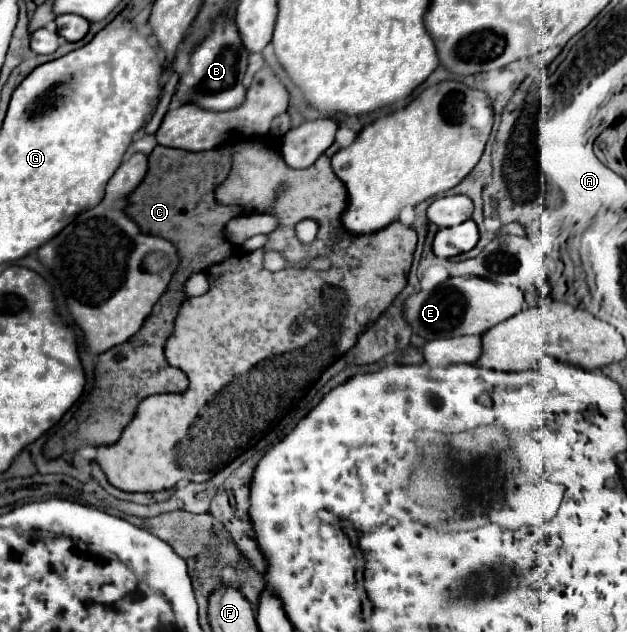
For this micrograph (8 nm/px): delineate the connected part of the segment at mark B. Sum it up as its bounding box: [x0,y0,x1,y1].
[172,20,248,112]

